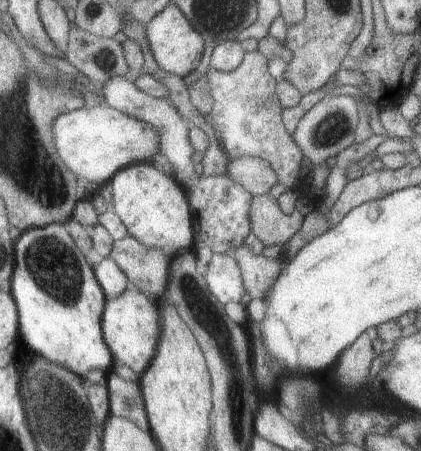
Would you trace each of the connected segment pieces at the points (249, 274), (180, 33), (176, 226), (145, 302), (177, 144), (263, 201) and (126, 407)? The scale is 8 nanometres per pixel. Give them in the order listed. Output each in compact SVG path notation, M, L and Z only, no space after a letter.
M241 244L241 246L235 248L231 254L235 254L233 258L237 260L237 266L241 270L245 292L251 298L265 300L269 296L271 286L275 284L277 276L281 274L283 260L269 260L263 254L253 256L251 248L247 248L245 244Z
M169 4L163 12L159 12L157 16L153 16L147 24L145 24L145 34L153 52L155 62L159 64L159 68L163 68L167 74L175 74L185 78L189 72L193 72L199 66L201 60L201 52L203 52L203 36L191 26L191 22L187 20L187 16L175 6Z
M145 162L145 164L133 164L133 166L125 168L111 182L113 182L115 210L121 216L121 220L125 222L125 226L129 228L131 238L141 240L147 248L165 248L165 250L171 250L171 252L191 250L191 244L195 242L195 232L191 232L191 212L189 212L191 206L187 206L189 200L185 200L181 188L169 176L155 170L151 166L151 162Z
M127 290L123 296L111 300L107 304L107 312L103 316L103 332L107 338L107 344L111 346L117 364L129 366L137 378L143 376L143 372L151 366L153 360L153 348L159 336L159 314L155 302L147 298L145 292L131 292Z
M113 76L105 86L103 86L103 96L105 102L115 108L121 110L129 116L135 116L139 120L143 120L145 124L151 124L153 128L157 128L159 132L159 154L167 156L167 160L171 162L171 172L173 176L177 176L177 180L181 180L181 184L185 184L185 188L191 188L197 180L197 176L193 174L193 162L191 162L191 154L195 152L191 140L189 140L189 132L185 128L185 120L181 118L181 114L177 112L177 108L169 102L169 100L161 100L161 98L153 98L149 94L143 92L143 88L139 88L139 84L135 84L129 76Z
M253 196L251 198L251 232L263 242L265 248L269 246L285 246L291 236L301 228L305 216L299 210L293 210L291 216L285 216L277 202L269 196Z
M115 370L107 374L105 378L109 392L111 392L111 412L113 416L127 418L137 422L145 432L149 432L149 422L147 422L147 412L143 404L143 388L139 380L127 382L121 378Z

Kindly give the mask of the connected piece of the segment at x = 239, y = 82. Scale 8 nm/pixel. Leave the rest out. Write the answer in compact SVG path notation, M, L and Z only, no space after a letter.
M251 52L243 56L243 62L233 72L207 70L207 86L213 96L213 108L209 110L215 132L219 134L219 142L229 160L237 160L243 156L261 158L271 164L277 174L277 184L293 190L297 180L301 178L303 152L295 144L293 136L289 136L281 122L281 102L277 98L277 80L269 74L267 58L261 52Z

